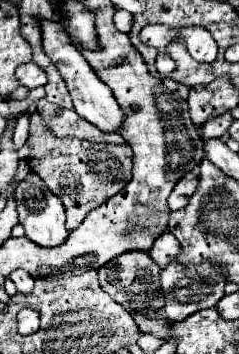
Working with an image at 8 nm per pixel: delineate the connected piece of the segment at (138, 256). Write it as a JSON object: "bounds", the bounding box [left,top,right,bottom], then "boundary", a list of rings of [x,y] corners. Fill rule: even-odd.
{"bounds":[99,252,163,314],"boundary":[[[125,252],[99,270],[99,282],[101,288],[127,312],[147,314],[149,310],[159,310],[159,306],[163,304],[159,272],[161,268],[149,258],[147,252]]]}

